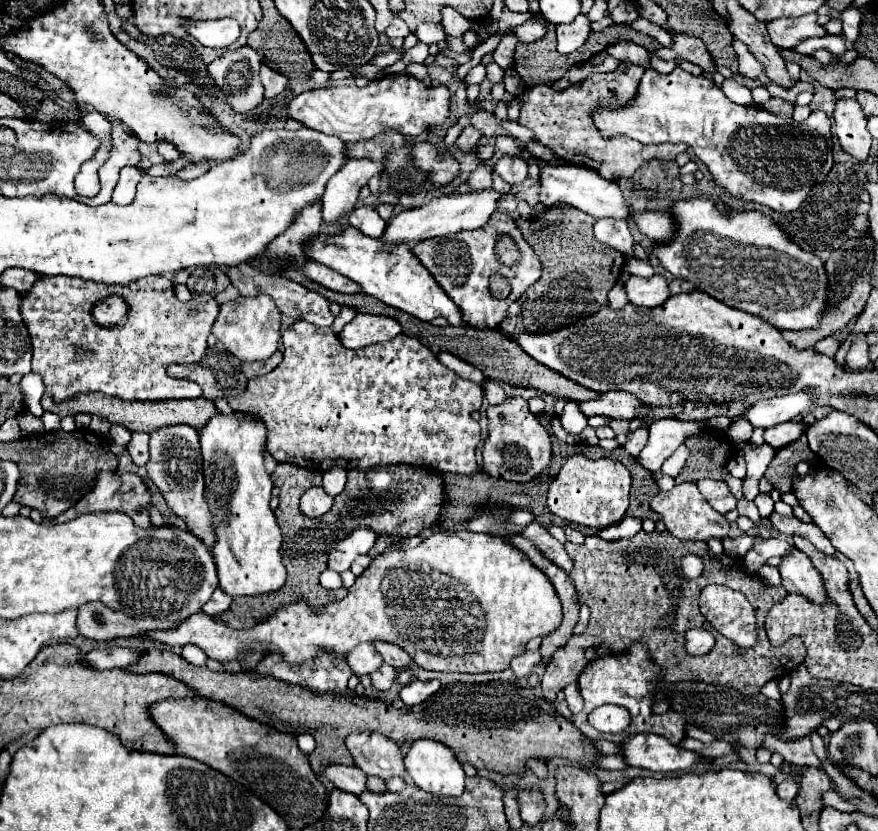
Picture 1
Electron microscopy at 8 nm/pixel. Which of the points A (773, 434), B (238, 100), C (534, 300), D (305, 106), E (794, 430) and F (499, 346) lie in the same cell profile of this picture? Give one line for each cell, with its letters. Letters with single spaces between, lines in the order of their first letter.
A E
B
C
D
F

